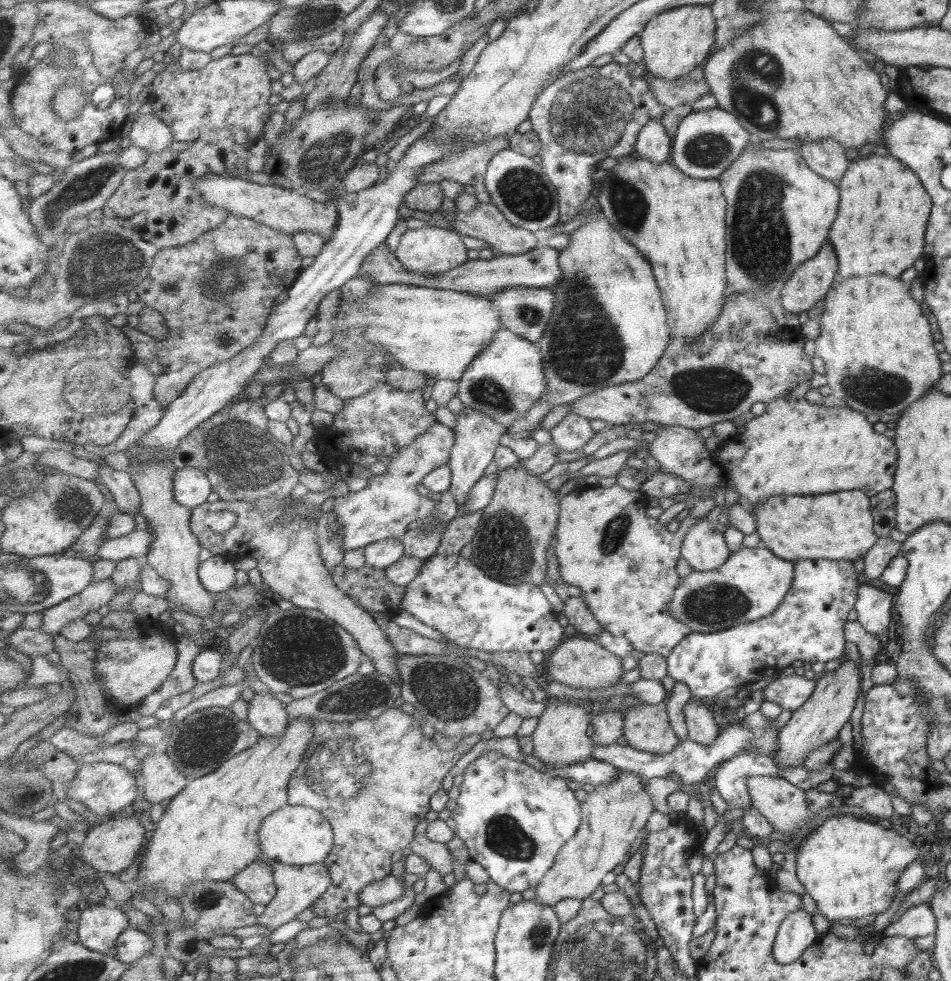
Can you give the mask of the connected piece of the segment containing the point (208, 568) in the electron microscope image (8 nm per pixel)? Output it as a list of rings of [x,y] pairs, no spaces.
[[[221,554],[204,560],[198,575],[207,590],[212,593],[224,593],[236,585],[237,571],[233,560],[226,554]]]

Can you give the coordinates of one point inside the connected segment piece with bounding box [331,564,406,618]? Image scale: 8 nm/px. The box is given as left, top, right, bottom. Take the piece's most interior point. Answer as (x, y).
(369, 586)

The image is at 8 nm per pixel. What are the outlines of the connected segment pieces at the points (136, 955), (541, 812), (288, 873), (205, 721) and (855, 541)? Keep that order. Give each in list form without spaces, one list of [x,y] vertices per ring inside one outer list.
[[[129,926],[119,935],[118,943],[113,953],[119,960],[129,964],[141,959],[155,945],[156,942],[147,932],[142,932],[133,926]]]
[[[489,752],[479,756],[479,760],[475,760],[463,775],[463,781],[460,788],[460,794],[456,801],[456,808],[452,811],[452,818],[455,820],[456,835],[464,841],[464,844],[469,850],[469,858],[479,861],[490,873],[490,878],[499,886],[511,892],[523,892],[529,888],[537,888],[538,884],[542,882],[542,878],[554,867],[554,862],[558,858],[559,851],[569,843],[575,835],[578,834],[579,827],[582,824],[582,802],[575,798],[575,792],[567,784],[567,780],[563,777],[551,777],[535,768],[531,768],[525,762],[519,760],[512,760],[510,757],[501,756],[499,752]]]
[[[268,860],[274,868],[274,879],[279,886],[279,896],[266,906],[265,911],[258,916],[258,924],[275,930],[287,922],[297,918],[303,910],[312,908],[319,901],[327,889],[331,886],[332,878],[328,866],[323,863],[315,863],[305,866],[285,864],[283,861]]]
[[[207,707],[193,711],[171,729],[167,737],[166,752],[171,757],[171,761],[178,766],[179,772],[192,780],[215,772],[227,760],[231,760],[247,748],[252,748],[261,736],[262,734],[253,728],[253,725],[237,718],[230,708]]]
[[[850,490],[850,491],[837,491],[830,492],[827,494],[818,494],[818,495],[801,495],[801,496],[771,496],[771,498],[761,501],[758,506],[755,506],[750,509],[750,513],[755,517],[755,534],[759,535],[759,546],[767,548],[775,556],[778,556],[780,559],[791,561],[794,560],[815,560],[815,559],[827,559],[827,560],[848,560],[850,563],[853,560],[862,557],[869,548],[876,543],[878,536],[872,531],[872,516],[870,513],[870,504],[868,496],[861,492],[860,490]]]

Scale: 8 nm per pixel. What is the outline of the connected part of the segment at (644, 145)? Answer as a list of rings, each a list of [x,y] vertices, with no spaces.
[[[650,120],[639,134],[636,152],[650,162],[665,164],[672,160],[673,142],[661,120]]]

